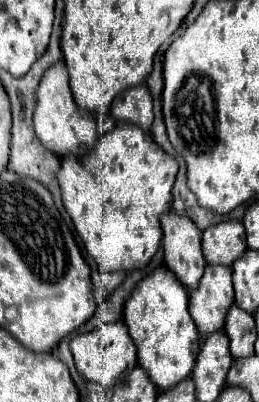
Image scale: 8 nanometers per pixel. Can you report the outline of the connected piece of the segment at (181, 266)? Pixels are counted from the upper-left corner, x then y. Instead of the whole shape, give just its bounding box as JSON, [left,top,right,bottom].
[160,210,206,290]

